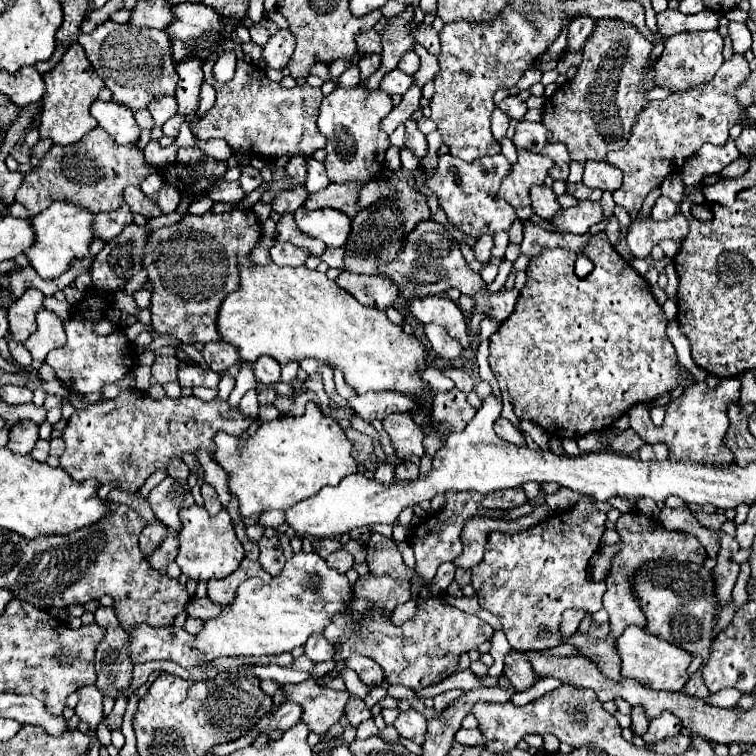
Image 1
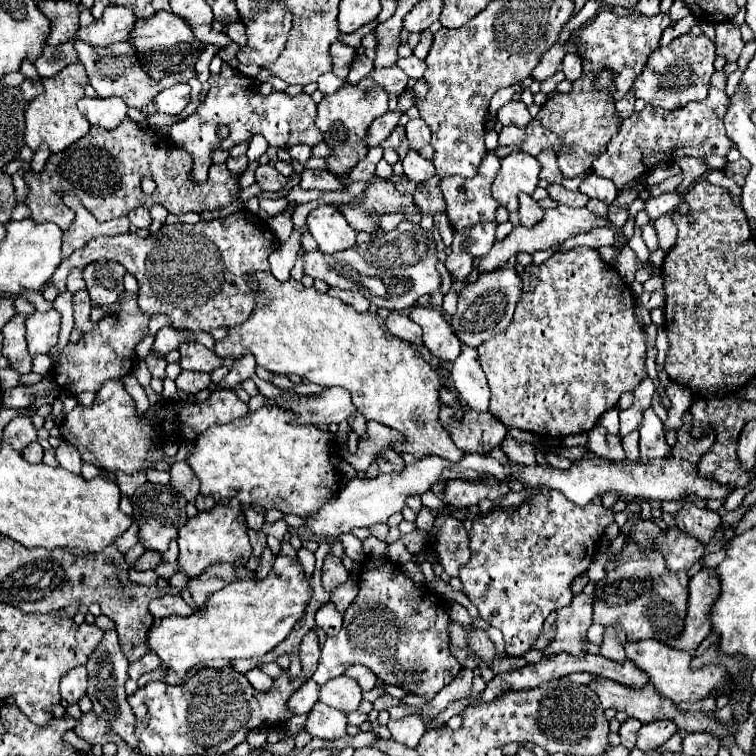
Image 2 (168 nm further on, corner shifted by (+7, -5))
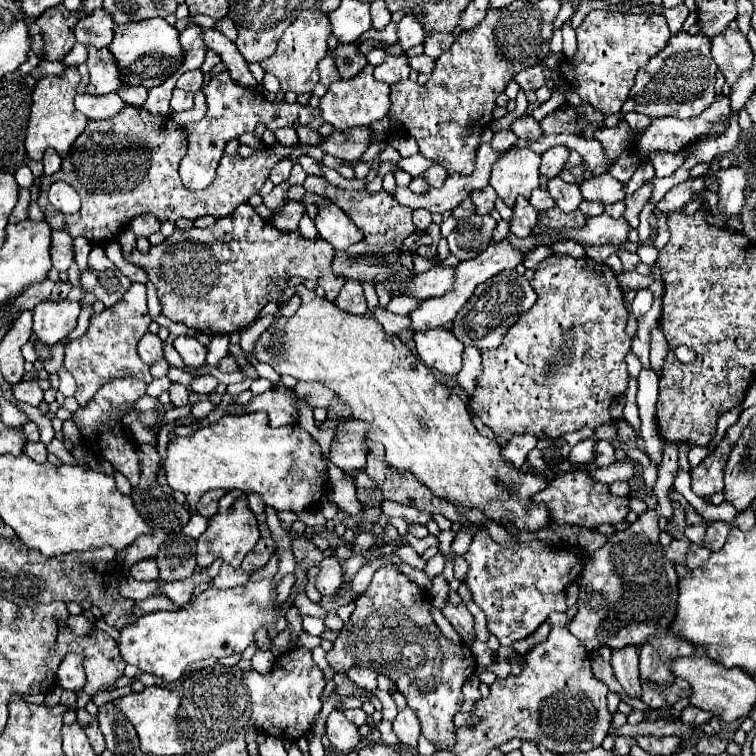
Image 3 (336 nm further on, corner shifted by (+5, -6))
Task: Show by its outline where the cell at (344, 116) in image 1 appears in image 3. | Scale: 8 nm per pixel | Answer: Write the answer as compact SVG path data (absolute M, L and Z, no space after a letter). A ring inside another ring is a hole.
M366 66L356 78L352 80L340 80L330 84L328 92L320 98L320 110L324 122L332 124L336 130L346 130L354 126L370 126L374 120L384 118L390 110L390 86L374 80L372 66Z

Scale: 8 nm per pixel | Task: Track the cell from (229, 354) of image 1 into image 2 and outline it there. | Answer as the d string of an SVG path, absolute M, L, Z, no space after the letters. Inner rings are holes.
M184 341L178 347L180 351L180 367L188 371L202 371L202 373L212 373L216 367L222 365L222 359L204 347L198 341Z

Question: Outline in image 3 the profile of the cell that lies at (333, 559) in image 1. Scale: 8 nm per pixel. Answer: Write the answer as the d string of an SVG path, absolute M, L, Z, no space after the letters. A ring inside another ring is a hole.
M326 556L320 562L320 574L316 580L316 588L322 596L332 596L342 584L342 568L336 556Z

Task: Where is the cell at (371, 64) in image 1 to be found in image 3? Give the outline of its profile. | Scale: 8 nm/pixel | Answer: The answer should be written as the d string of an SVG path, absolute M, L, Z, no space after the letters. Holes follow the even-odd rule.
M340 44L336 50L330 50L330 54L334 54L338 72L346 80L358 76L368 66L366 56L358 50L356 44Z

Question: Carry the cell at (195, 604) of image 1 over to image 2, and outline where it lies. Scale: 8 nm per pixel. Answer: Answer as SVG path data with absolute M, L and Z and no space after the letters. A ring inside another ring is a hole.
M172 595L172 597L158 597L156 601L152 601L148 605L148 611L152 613L152 617L156 619L162 619L162 617L170 617L170 615L192 615L194 611L190 609L190 605L186 605L186 601L178 595Z

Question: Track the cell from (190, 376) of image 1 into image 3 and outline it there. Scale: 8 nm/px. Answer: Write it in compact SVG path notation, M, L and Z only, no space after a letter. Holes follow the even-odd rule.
M198 376L198 378L192 378L192 384L190 384L190 392L196 392L196 394L212 394L218 386L218 380L214 376Z

